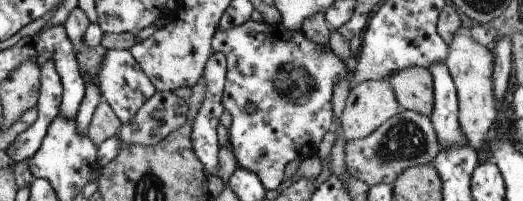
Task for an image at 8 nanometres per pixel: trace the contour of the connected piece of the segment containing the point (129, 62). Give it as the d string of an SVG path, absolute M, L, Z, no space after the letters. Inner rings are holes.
M108 50L103 56L97 78L102 100L112 107L122 125L132 120L132 116L157 91L129 50Z

